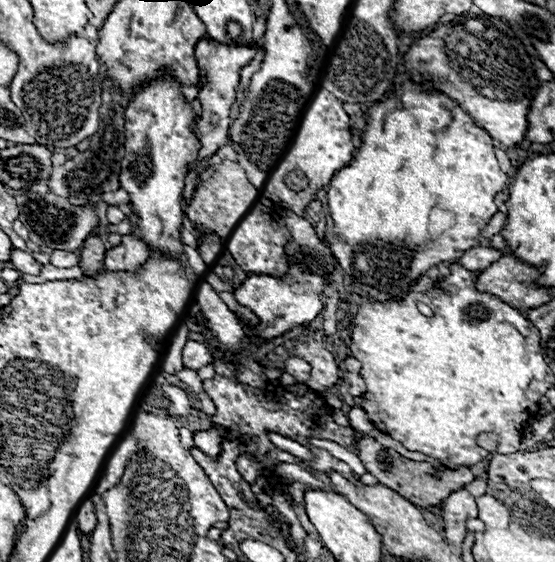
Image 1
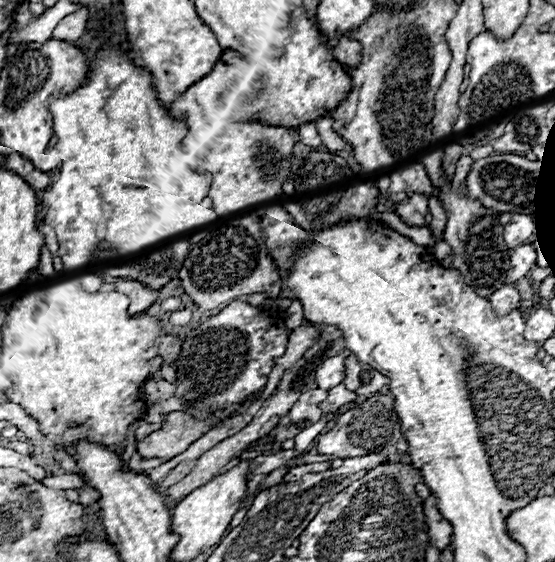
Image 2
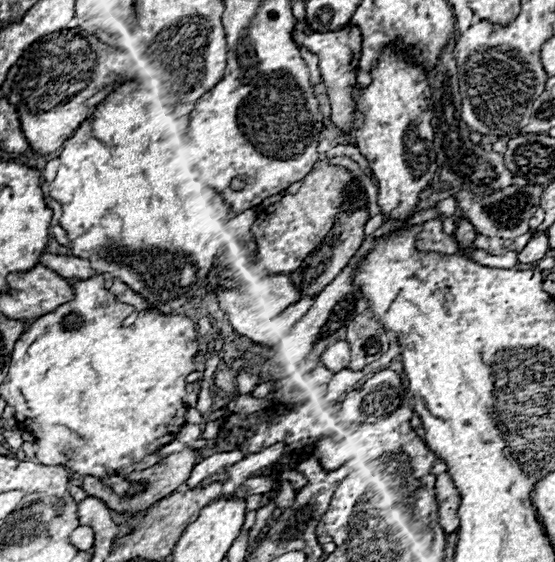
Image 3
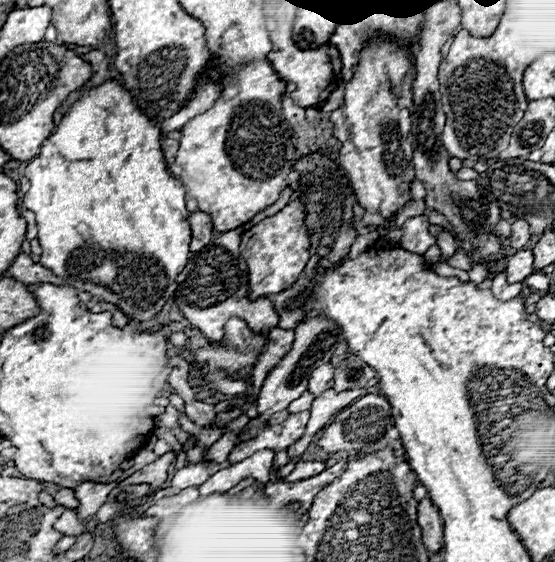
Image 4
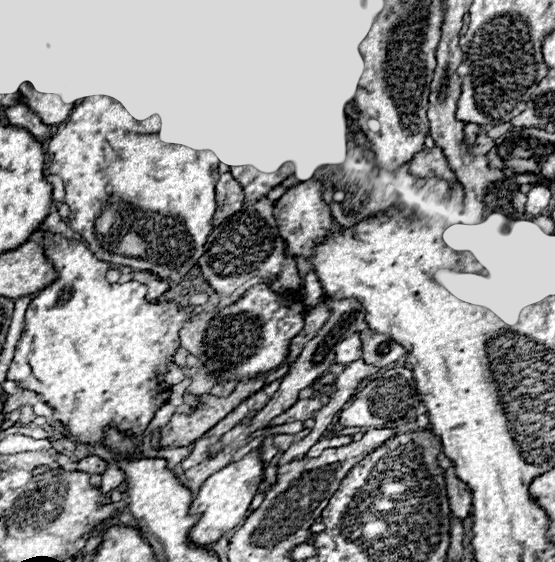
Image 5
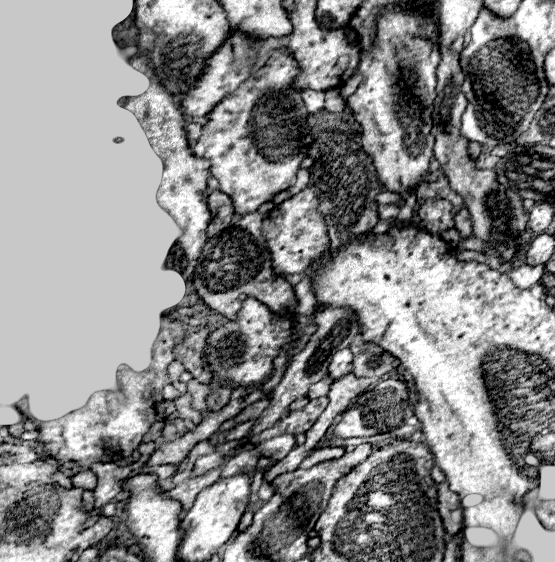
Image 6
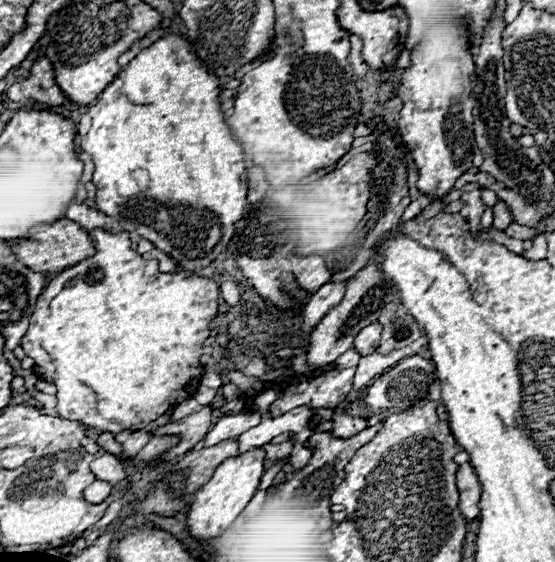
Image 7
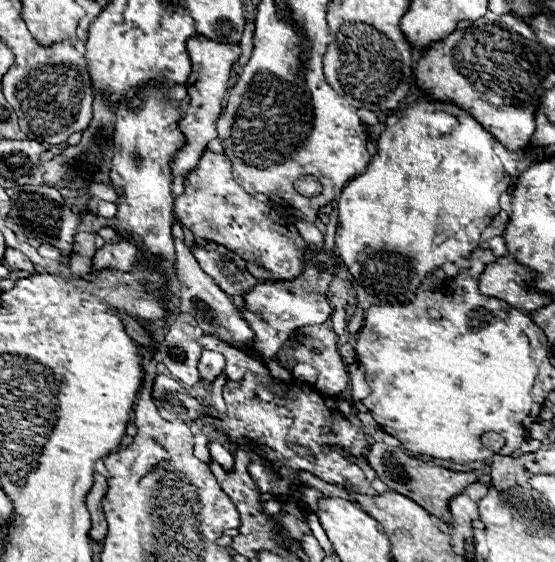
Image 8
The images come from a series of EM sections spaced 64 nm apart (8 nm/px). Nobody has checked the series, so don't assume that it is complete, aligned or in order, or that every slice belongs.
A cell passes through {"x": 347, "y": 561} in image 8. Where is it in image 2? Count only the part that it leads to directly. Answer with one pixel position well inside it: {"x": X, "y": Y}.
{"x": 201, "y": 519}

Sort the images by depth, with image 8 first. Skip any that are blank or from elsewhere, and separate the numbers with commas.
8, 1, 3, 7, 4, 6, 5, 2

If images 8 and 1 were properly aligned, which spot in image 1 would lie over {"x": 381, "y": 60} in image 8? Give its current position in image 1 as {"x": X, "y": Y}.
{"x": 366, "y": 52}

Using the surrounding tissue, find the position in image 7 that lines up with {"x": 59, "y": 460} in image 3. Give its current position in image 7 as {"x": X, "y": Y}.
{"x": 77, "y": 414}

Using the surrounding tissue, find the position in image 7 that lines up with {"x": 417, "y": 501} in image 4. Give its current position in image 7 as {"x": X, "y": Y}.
{"x": 456, "y": 466}

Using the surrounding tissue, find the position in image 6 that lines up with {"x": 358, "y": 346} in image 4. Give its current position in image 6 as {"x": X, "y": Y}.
{"x": 378, "y": 330}

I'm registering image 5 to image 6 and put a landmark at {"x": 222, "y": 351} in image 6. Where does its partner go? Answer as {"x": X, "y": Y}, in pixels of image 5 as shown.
{"x": 231, "y": 336}

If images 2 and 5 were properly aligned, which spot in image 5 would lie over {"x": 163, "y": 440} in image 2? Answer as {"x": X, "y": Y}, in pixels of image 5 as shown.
{"x": 184, "y": 423}

